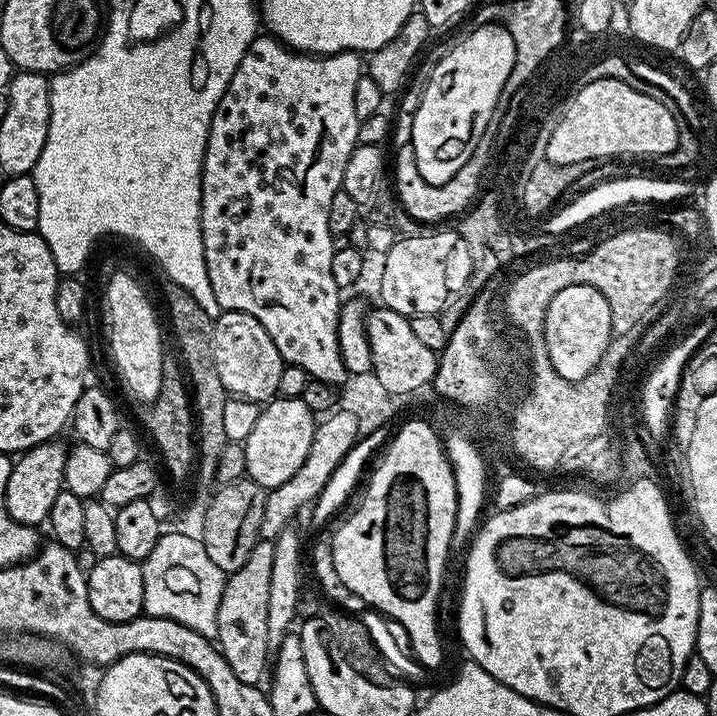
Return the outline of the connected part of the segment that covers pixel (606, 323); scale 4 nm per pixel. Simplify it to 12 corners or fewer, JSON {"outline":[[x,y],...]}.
{"outline":[[566,286],[544,315],[554,370],[581,380],[614,335],[610,302]]}

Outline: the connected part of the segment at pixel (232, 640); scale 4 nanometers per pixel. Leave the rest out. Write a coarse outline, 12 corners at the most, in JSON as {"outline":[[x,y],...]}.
{"outline":[[275,543],[225,579],[214,640],[241,682],[270,668]]}

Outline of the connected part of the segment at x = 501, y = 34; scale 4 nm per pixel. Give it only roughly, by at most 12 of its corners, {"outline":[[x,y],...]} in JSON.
{"outline":[[499,22],[436,65],[412,116],[425,184],[466,166],[514,70]]}

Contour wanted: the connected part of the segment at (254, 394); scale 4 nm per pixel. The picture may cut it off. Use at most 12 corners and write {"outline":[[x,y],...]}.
{"outline":[[221,311],[214,366],[233,397],[267,402],[284,359],[250,314]]}

